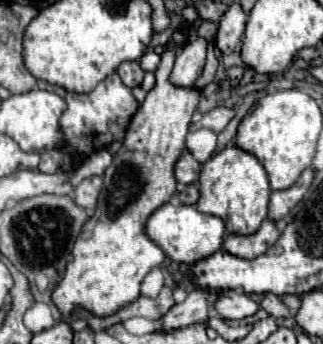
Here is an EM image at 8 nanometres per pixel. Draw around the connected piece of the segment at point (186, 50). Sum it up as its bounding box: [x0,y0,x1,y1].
[171,36,207,86]

